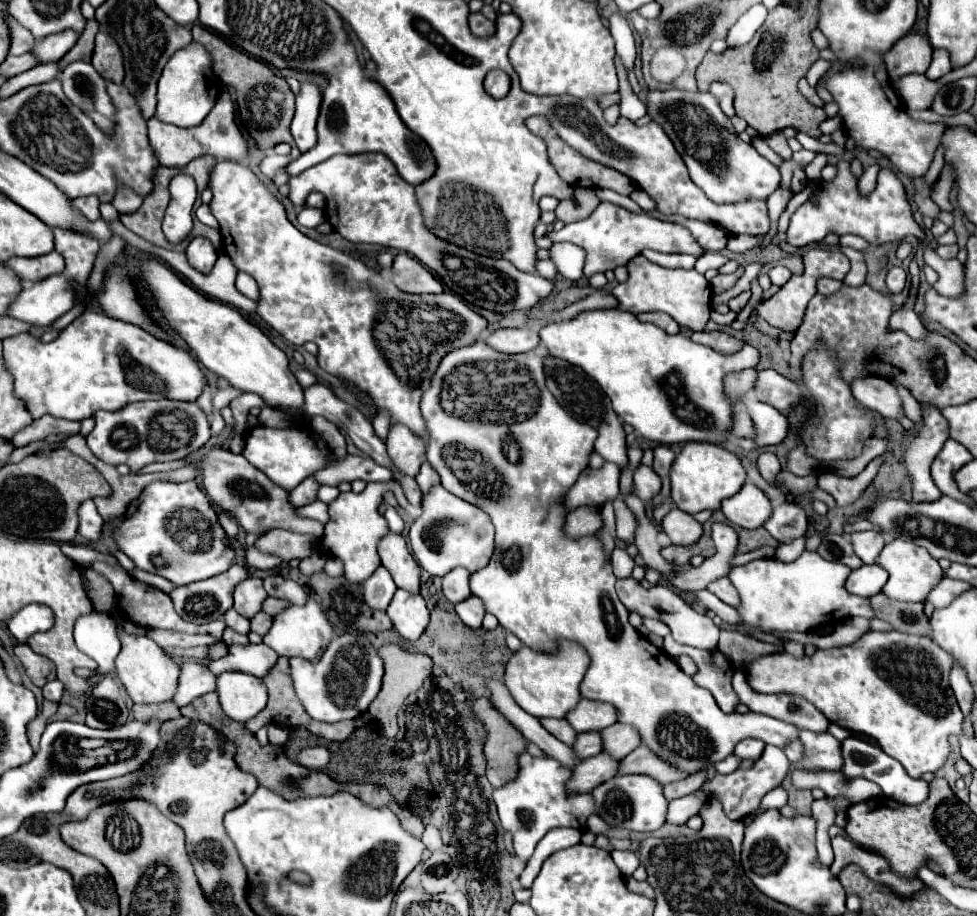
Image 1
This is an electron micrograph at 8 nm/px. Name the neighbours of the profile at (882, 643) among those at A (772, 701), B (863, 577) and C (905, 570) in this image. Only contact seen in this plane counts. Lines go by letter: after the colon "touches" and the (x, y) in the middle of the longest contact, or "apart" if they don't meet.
A: touches (785, 692)
B: apart
C: apart

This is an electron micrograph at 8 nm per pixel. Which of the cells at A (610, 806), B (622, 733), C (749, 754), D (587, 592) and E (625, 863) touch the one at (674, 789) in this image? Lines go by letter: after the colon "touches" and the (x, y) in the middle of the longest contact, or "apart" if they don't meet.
A: touches (664, 795)
B: apart
C: apart
D: touches (696, 772)
E: apart

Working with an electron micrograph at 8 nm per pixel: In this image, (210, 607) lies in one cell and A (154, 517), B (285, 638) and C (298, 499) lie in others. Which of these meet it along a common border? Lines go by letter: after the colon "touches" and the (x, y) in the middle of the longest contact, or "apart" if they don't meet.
A: touches (204, 578)
B: apart
C: apart

